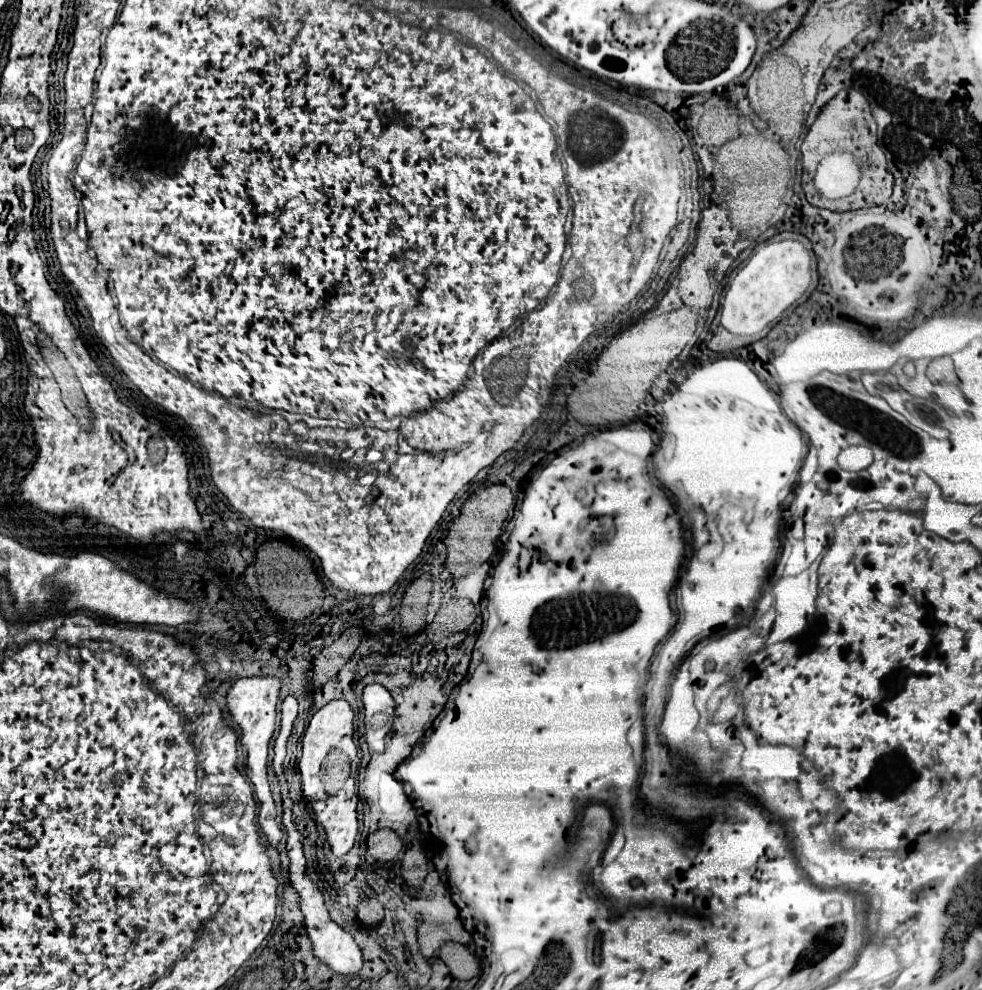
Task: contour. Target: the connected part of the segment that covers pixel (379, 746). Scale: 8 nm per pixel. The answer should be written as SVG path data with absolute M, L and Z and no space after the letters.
M367 685L363 691L365 703L365 741L373 751L385 749L385 737L395 719L395 701L383 685Z

